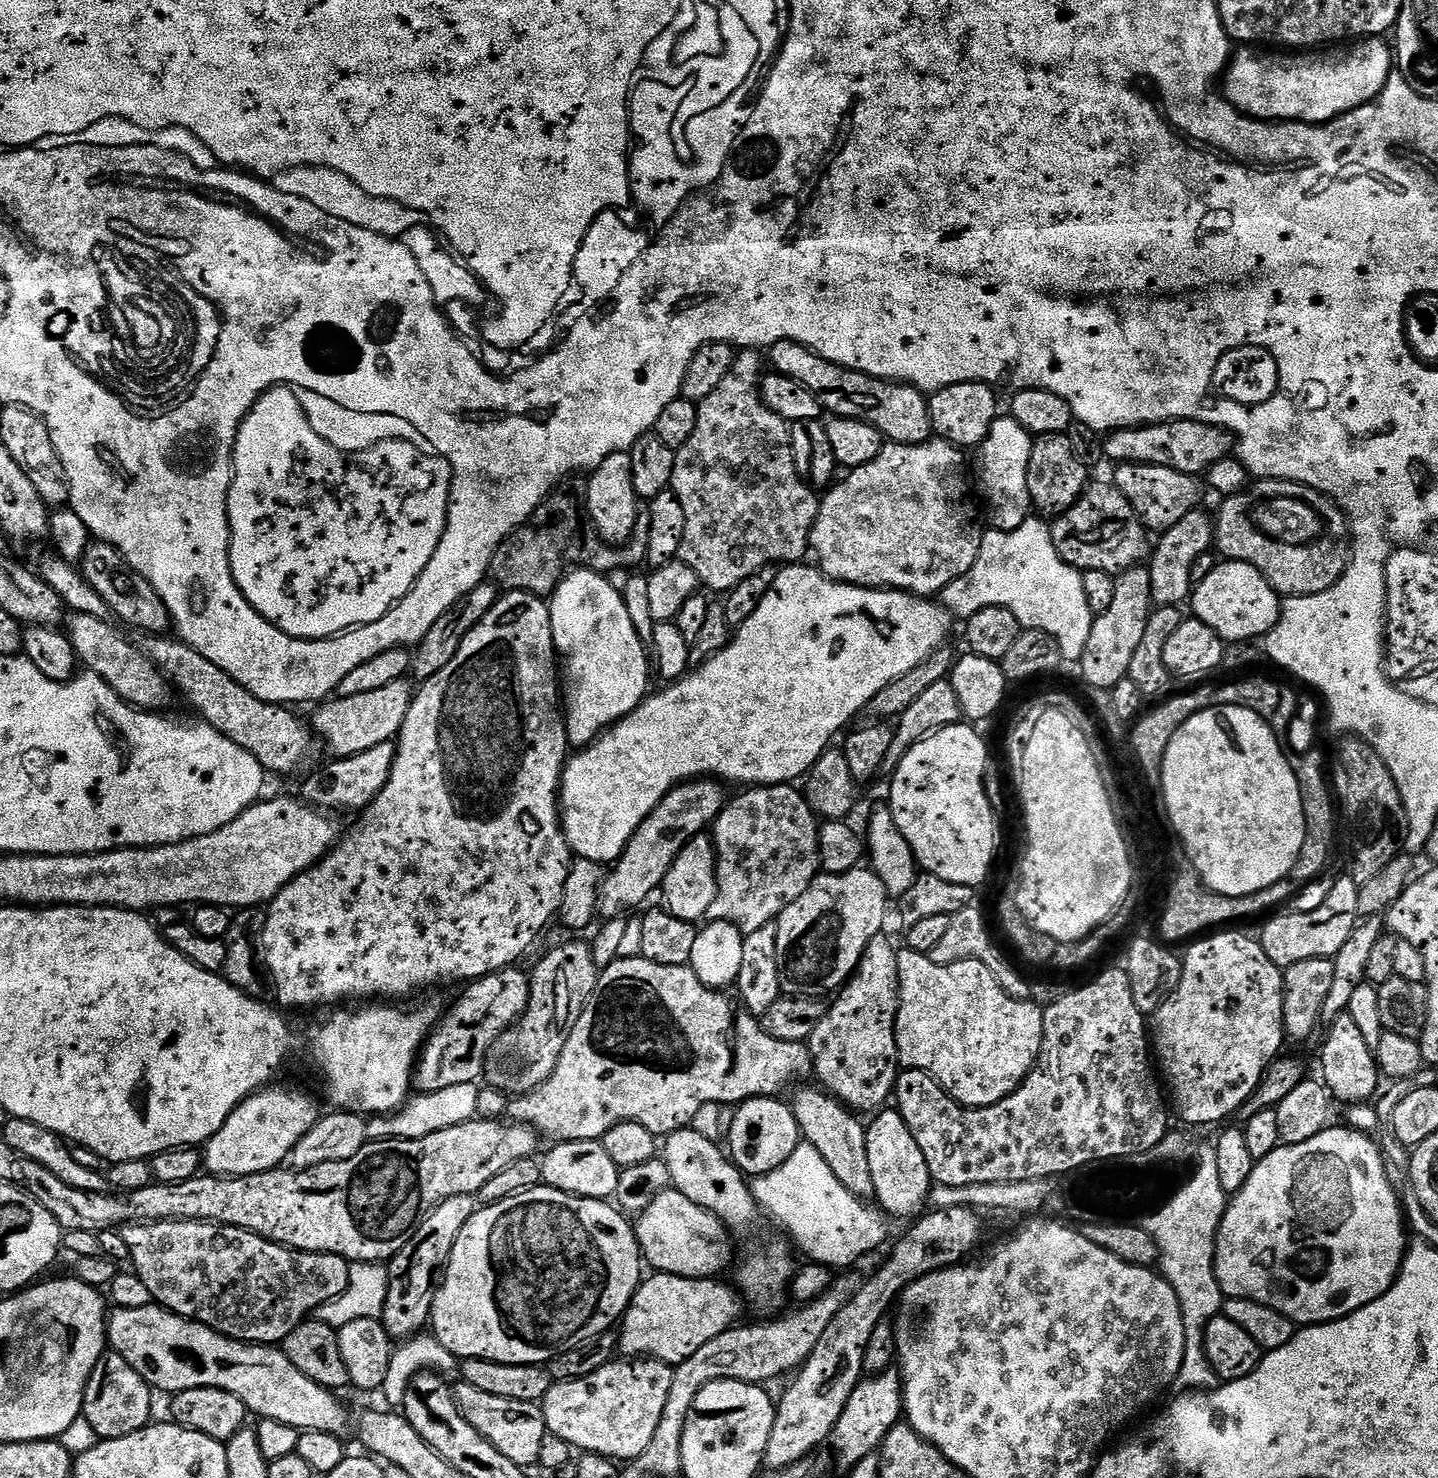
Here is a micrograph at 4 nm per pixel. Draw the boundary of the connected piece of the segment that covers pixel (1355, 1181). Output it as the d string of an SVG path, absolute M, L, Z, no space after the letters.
M1329 1126L1306 1142L1275 1148L1270 1154L1266 1154L1266 1158L1256 1161L1250 1178L1246 1178L1246 1186L1242 1186L1242 1190L1238 1190L1227 1201L1220 1223L1220 1233L1216 1235L1216 1277L1225 1297L1270 1306L1290 1318L1297 1326L1329 1324L1331 1320L1340 1320L1352 1312L1357 1312L1362 1306L1374 1302L1382 1294L1386 1294L1386 1290L1390 1290L1400 1273L1404 1254L1410 1243L1410 1236L1407 1235L1409 1236L1409 1233L1406 1231L1402 1200L1384 1168L1384 1157L1379 1143L1371 1135L1355 1132L1347 1126Z

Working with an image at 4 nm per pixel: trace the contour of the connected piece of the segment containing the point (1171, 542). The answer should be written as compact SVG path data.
M1197 510L1186 514L1182 522L1175 526L1170 526L1155 541L1154 547L1150 552L1150 563L1147 565L1150 574L1150 590L1152 591L1153 605L1161 608L1175 608L1183 605L1191 597L1194 591L1194 585L1190 578L1190 570L1202 554L1210 551L1214 544L1214 520L1211 515L1208 516L1204 510Z

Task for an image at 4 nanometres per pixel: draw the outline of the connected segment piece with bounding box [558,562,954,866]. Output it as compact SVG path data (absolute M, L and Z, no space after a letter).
M797 562L795 564L789 564L781 567L776 573L774 578L774 586L770 586L770 590L766 594L766 598L762 598L762 602L758 606L758 610L754 610L754 614L750 614L750 618L746 618L746 622L738 629L735 629L734 635L728 641L720 652L717 652L715 656L710 657L703 665L697 667L695 670L689 671L683 678L669 683L664 686L664 689L655 696L655 694L649 695L637 708L632 711L629 716L623 716L616 724L613 724L611 729L604 732L602 735L597 736L587 748L579 749L565 763L564 766L564 779L560 781L560 794L558 797L558 803L560 805L560 811L562 813L562 823L564 826L564 837L568 840L568 844L572 847L573 853L579 859L593 860L599 864L605 866L611 865L613 862L620 859L620 855L623 854L624 848L630 842L630 838L638 830L638 826L642 826L642 822L653 812L657 806L662 802L662 798L666 798L666 794L672 788L678 784L686 784L690 780L697 778L719 778L721 781L729 780L732 784L744 784L740 786L767 786L770 784L792 784L796 782L796 779L803 777L814 766L814 762L818 762L818 758L823 752L829 751L830 745L828 744L832 740L832 736L839 737L841 733L849 727L848 723L859 714L860 711L867 709L872 703L874 694L878 694L878 690L886 690L886 686L890 686L890 682L894 682L898 678L902 678L902 674L910 674L910 670L914 670L914 666L921 664L926 658L930 658L930 654L934 654L940 648L945 647L948 635L952 632L952 623L954 623L954 617L943 604L937 602L932 598L921 598L912 595L911 592L897 592L890 588L859 588L857 584L840 584L837 580L830 579L829 576L824 575L820 571L819 567L813 566L808 562Z

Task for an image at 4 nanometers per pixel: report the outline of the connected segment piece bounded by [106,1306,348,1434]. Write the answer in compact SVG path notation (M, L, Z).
M159 1306L142 1310L116 1308L113 1313L106 1320L106 1340L111 1351L126 1358L157 1393L221 1388L240 1397L249 1413L260 1420L286 1422L306 1432L322 1430L337 1434L343 1433L348 1424L343 1406L332 1397L335 1395L306 1378L279 1347L231 1340L205 1324L175 1316Z

